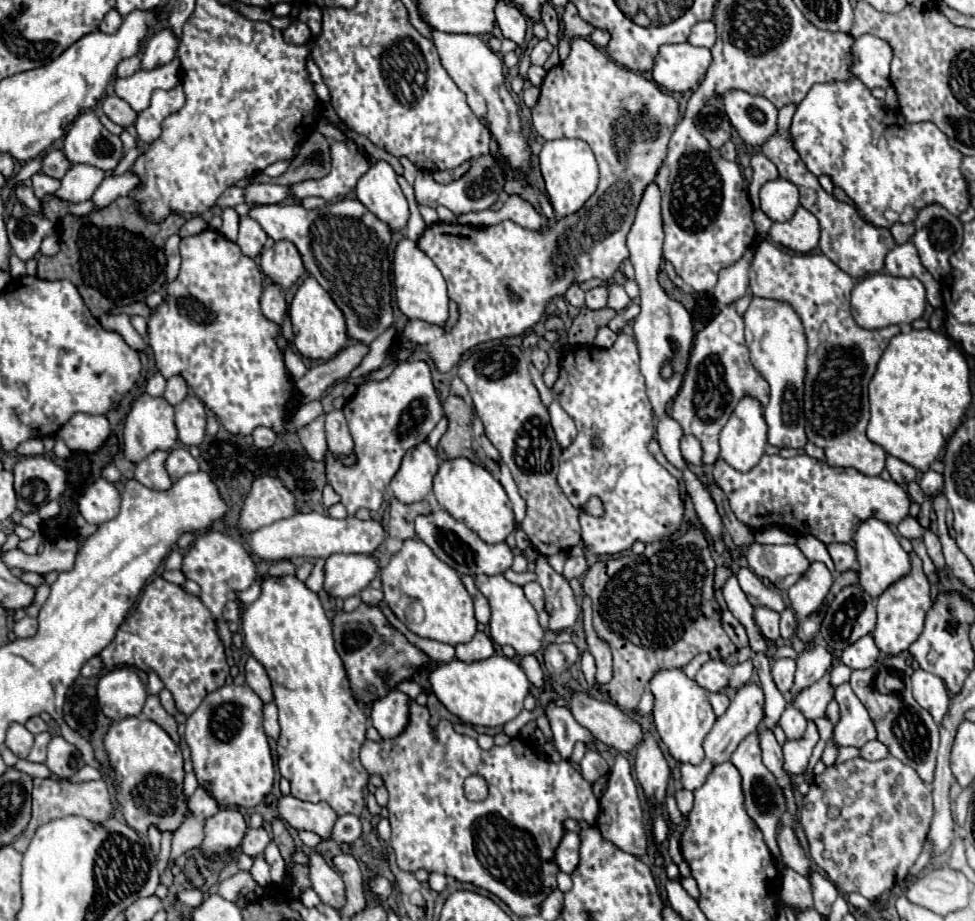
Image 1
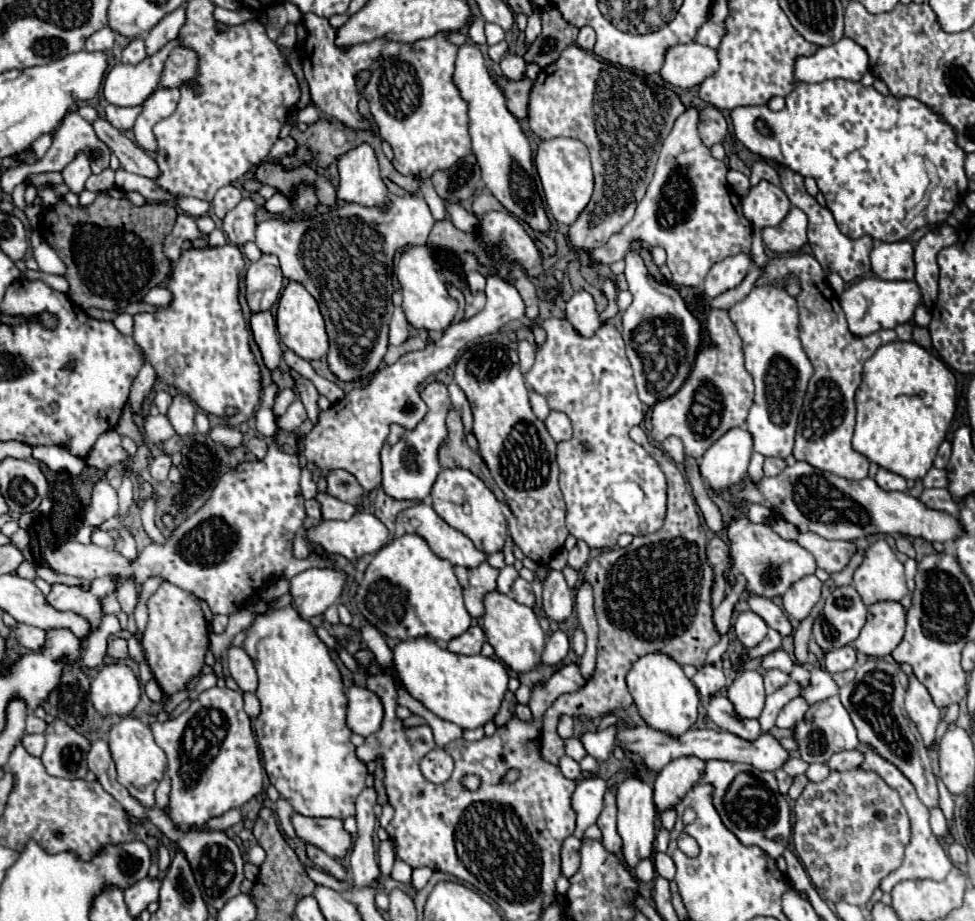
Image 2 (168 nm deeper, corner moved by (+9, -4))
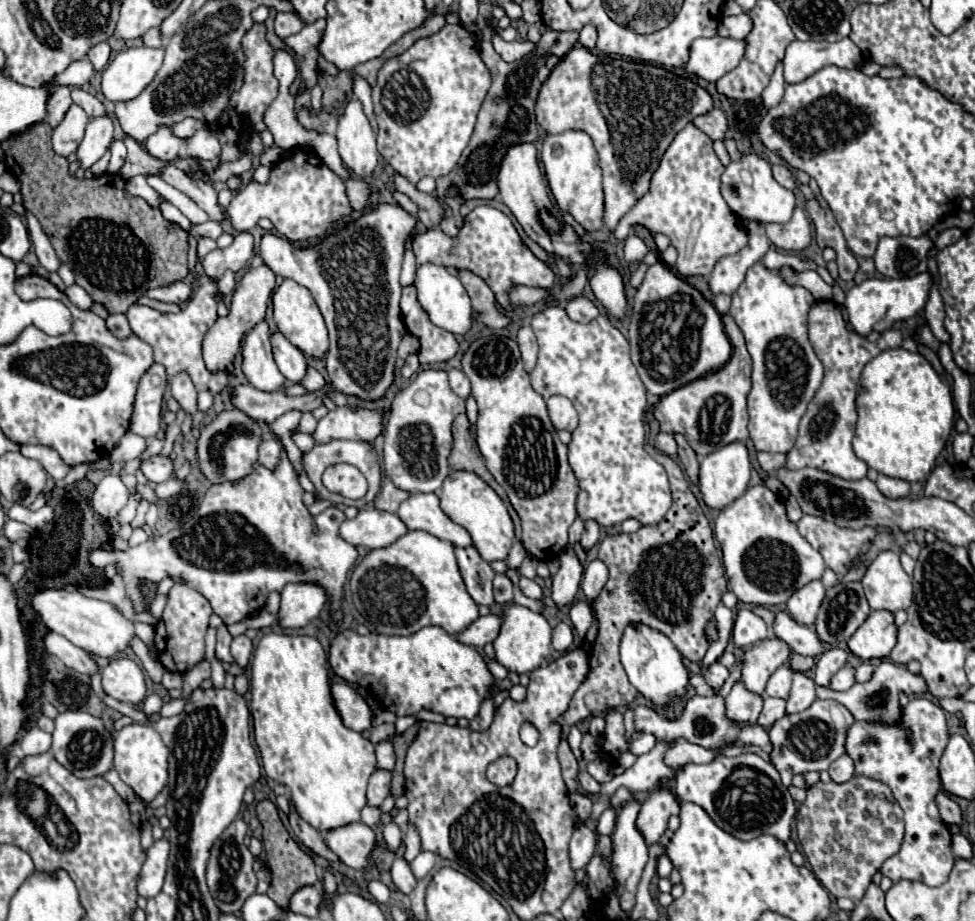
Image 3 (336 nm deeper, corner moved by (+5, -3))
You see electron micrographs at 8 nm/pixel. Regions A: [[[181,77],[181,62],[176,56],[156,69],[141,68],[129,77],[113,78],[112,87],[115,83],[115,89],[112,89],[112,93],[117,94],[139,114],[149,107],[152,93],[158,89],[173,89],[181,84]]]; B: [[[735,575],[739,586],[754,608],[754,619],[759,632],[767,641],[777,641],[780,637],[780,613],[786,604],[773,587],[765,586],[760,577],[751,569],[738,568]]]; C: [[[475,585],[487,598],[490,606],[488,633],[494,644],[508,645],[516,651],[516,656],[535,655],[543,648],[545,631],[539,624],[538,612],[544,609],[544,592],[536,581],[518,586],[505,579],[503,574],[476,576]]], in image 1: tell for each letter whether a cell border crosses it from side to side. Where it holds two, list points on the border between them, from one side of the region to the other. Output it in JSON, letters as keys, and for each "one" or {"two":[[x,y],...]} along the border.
{"A":"one","B":{"two":[[754,608],[766,606],[779,613]]},"C":{"two":[[522,587],[524,596],[537,612]]}}

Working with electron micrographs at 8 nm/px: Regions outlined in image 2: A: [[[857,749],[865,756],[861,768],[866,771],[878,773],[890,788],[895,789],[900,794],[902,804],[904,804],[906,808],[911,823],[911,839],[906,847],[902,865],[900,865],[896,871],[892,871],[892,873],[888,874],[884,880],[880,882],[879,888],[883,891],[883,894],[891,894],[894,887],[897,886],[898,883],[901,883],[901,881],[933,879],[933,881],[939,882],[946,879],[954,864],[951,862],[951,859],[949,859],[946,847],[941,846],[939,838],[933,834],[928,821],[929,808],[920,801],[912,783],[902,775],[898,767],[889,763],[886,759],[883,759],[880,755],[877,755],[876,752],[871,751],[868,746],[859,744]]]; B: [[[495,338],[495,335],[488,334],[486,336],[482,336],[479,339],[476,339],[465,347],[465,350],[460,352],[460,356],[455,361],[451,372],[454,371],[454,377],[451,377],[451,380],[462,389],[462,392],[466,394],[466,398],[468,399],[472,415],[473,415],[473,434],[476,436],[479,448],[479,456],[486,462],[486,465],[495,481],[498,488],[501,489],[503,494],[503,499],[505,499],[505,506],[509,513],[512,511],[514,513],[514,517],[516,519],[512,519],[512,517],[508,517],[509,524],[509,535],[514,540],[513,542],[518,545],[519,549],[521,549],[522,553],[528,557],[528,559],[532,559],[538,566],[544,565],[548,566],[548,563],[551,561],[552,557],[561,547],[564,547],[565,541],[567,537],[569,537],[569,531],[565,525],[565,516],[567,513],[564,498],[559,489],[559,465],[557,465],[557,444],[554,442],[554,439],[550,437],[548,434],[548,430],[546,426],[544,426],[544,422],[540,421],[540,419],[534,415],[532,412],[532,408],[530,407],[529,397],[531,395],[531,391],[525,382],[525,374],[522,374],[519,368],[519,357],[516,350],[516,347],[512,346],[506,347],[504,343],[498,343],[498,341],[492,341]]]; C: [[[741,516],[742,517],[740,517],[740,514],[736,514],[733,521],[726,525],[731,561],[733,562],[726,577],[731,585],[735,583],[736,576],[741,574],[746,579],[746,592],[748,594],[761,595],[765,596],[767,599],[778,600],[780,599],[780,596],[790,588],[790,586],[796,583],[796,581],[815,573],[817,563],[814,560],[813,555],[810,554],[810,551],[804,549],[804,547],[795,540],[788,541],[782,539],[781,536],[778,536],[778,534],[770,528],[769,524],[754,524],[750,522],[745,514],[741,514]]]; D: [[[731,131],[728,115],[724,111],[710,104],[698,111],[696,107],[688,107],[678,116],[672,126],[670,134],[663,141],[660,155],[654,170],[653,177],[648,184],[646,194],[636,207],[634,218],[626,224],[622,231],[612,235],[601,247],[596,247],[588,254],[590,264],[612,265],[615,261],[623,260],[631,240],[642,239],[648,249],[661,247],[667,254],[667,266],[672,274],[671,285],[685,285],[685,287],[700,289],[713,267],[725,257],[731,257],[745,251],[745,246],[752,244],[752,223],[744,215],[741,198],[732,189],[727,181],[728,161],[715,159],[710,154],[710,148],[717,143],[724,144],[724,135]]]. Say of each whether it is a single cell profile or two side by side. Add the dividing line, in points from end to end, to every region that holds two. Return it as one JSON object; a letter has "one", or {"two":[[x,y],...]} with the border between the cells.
{"A":"one","B":"one","C":"one","D":{"two":[[699,111],[696,127],[697,133],[699,139],[709,148]]}}

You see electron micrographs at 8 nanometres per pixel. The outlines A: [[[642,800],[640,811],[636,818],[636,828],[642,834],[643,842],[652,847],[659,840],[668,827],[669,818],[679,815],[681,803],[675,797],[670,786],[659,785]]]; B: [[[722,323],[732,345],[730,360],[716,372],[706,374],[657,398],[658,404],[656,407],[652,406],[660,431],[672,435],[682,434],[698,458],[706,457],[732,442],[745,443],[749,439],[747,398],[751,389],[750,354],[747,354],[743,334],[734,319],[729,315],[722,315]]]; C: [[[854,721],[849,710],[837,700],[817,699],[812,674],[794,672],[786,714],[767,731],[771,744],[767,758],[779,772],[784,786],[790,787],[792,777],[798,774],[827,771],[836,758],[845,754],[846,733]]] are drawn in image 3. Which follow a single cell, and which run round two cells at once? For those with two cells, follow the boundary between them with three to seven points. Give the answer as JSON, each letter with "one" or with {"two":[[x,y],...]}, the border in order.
{"A":"one","B":"one","C":{"two":[[817,699],[800,711],[786,713]]}}

